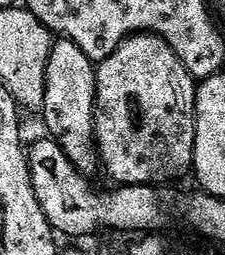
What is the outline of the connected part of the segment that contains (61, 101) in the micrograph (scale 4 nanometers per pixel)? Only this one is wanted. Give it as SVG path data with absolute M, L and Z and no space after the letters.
M54 40L53 50L47 59L45 87L41 101L41 113L45 116L48 136L71 159L71 163L84 175L92 175L99 169L97 142L93 136L95 99L97 98L97 70L95 62L87 59L73 41Z

